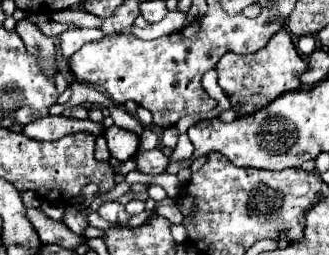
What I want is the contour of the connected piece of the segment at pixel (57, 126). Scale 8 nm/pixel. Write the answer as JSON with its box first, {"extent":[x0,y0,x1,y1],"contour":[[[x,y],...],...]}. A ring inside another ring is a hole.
{"extent":[23,117,105,141],"contour":[[[41,117],[37,121],[31,121],[23,127],[23,135],[35,139],[35,141],[53,141],[59,139],[63,135],[73,135],[73,133],[91,133],[95,137],[99,137],[105,127],[101,123],[95,121],[79,121],[79,119],[71,119],[71,117]]]}

